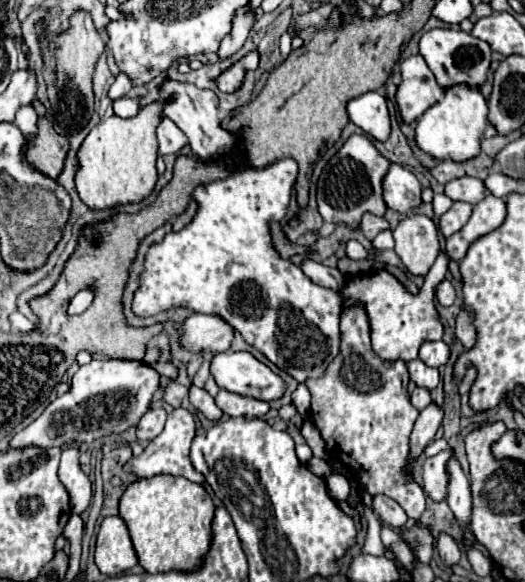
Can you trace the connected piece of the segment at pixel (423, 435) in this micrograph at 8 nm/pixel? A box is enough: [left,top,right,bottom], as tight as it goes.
[406,403,442,471]

